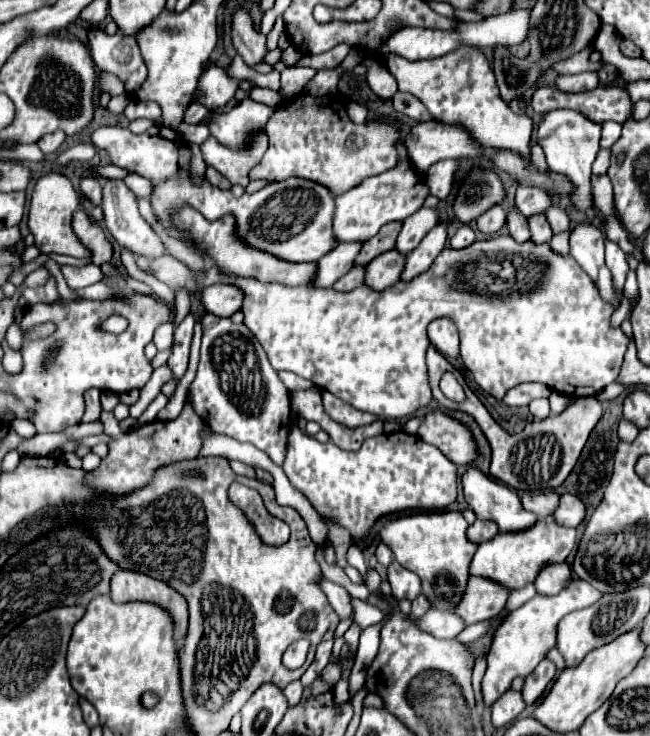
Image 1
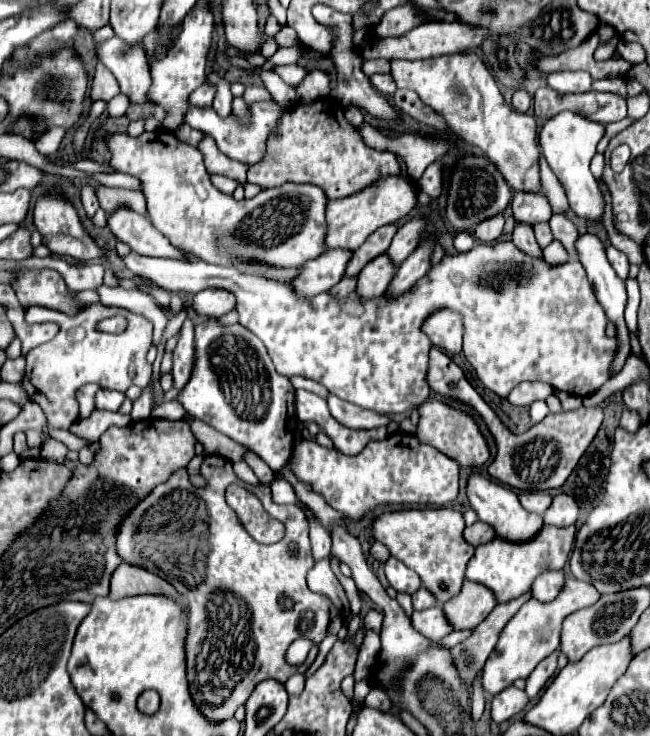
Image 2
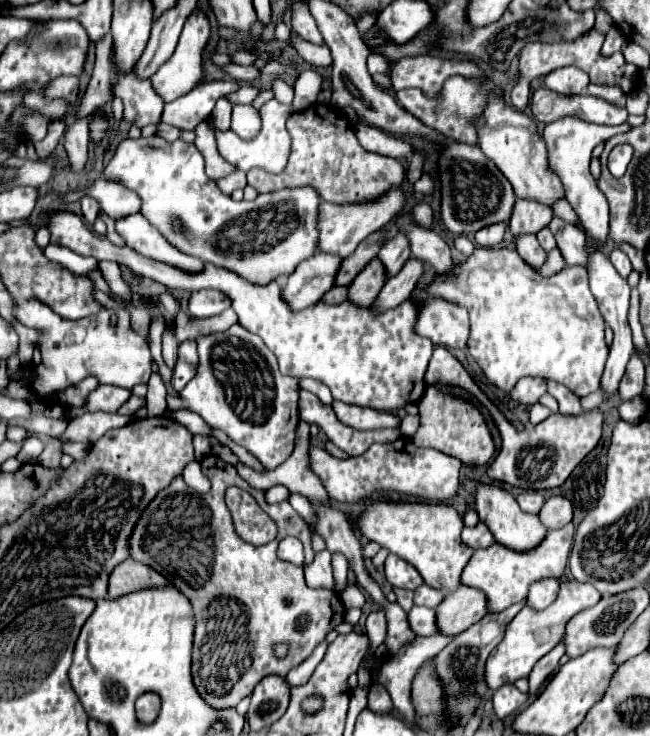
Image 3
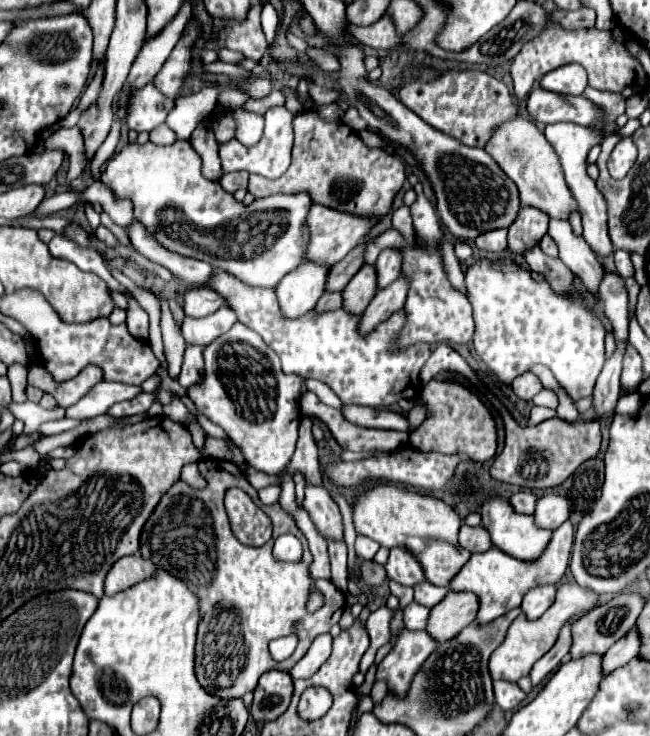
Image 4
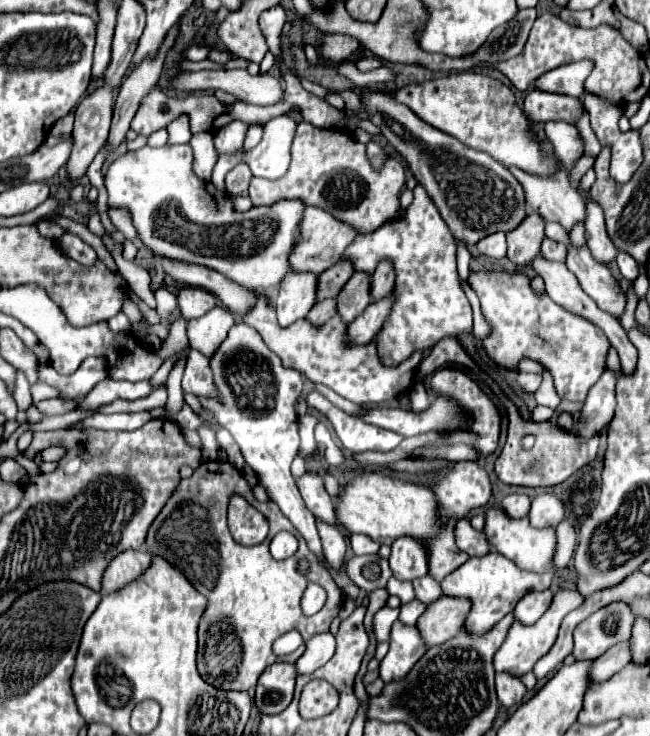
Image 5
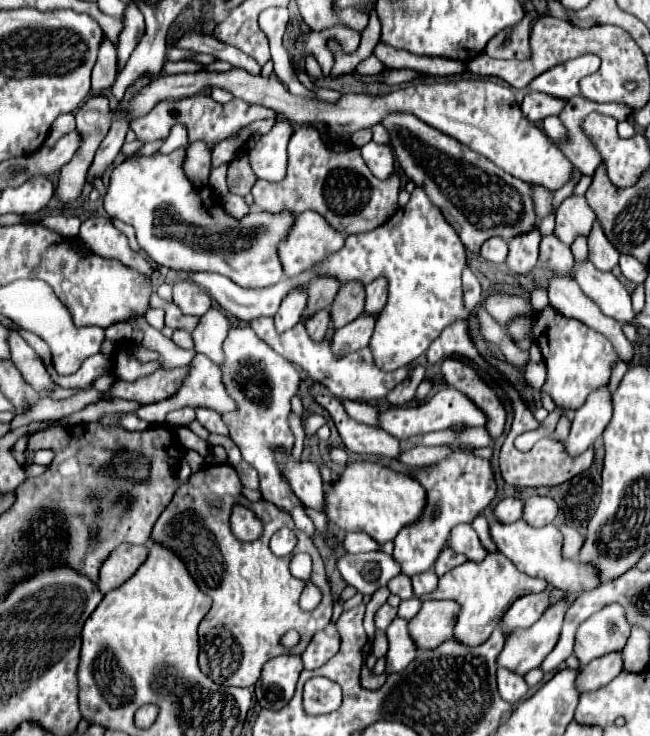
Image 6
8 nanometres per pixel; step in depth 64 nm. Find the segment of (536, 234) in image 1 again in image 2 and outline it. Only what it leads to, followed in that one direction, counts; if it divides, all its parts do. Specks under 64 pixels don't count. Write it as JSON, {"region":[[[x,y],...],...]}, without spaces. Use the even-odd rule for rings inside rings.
{"region":[[[538,222],[538,226],[532,226],[532,228],[534,228],[534,234],[536,234],[536,242],[542,248],[546,248],[552,242],[552,232],[550,232],[548,222]]]}

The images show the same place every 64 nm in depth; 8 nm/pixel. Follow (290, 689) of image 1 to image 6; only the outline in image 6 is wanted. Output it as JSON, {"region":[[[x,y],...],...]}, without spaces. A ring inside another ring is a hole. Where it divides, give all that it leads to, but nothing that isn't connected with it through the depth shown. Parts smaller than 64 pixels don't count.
{"region":[[[328,624],[326,630],[320,630],[314,634],[314,638],[310,640],[306,652],[302,654],[302,662],[304,662],[304,670],[316,670],[322,664],[328,662],[330,656],[334,656],[340,648],[340,636],[334,624]]]}

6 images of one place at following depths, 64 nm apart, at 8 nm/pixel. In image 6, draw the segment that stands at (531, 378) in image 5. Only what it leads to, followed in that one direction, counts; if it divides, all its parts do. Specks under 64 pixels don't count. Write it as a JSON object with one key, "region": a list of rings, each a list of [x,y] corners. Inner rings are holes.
{"region":[[[532,362],[532,364],[526,368],[526,374],[524,374],[524,376],[526,376],[530,388],[540,390],[542,384],[544,384],[544,380],[546,380],[546,370],[544,370],[542,364],[534,364],[534,362]]]}

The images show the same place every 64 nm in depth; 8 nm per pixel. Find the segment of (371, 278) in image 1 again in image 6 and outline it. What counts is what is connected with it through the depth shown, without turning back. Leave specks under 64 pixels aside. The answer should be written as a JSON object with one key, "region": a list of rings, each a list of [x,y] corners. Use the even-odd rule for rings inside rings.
{"region":[[[346,282],[346,286],[338,290],[330,306],[334,328],[346,326],[352,320],[356,320],[364,312],[364,302],[366,302],[366,292],[362,282]]]}

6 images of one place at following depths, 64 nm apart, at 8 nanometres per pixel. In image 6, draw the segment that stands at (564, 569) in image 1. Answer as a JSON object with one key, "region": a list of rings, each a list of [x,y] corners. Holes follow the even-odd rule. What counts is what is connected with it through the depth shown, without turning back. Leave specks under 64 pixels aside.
{"region":[[[548,592],[526,594],[518,598],[502,618],[504,634],[510,634],[514,628],[530,628],[546,612],[548,606],[550,606]]]}

